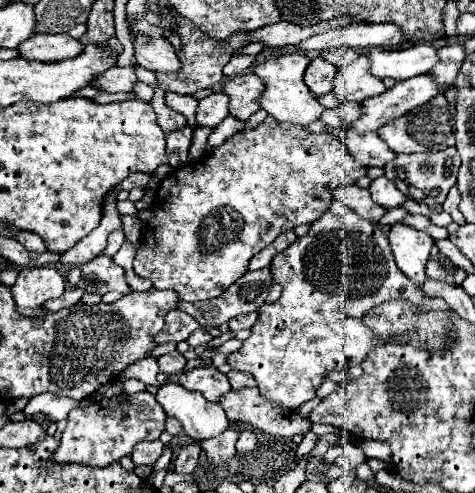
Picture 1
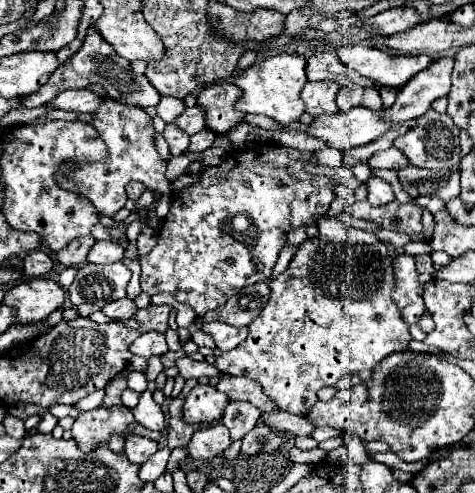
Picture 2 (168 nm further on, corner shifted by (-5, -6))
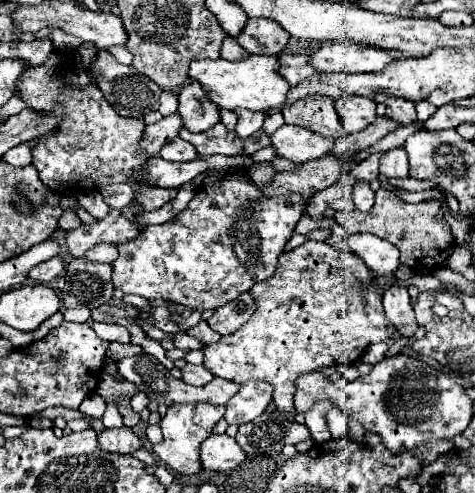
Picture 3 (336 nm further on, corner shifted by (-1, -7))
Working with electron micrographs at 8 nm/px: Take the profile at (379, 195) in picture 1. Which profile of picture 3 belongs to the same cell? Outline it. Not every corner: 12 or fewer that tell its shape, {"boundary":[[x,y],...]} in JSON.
{"boundary":[[367,181],[353,185],[353,201],[359,211],[373,207],[375,191]]}

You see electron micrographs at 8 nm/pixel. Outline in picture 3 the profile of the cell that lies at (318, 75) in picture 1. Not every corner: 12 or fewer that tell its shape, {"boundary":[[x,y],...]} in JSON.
{"boundary":[[311,95],[285,107],[285,123],[325,137],[343,137],[327,95]]}

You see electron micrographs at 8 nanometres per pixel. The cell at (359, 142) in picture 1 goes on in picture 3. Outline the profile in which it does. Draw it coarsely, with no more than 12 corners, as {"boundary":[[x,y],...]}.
{"boundary":[[391,149],[379,159],[385,177],[409,175],[407,153]]}

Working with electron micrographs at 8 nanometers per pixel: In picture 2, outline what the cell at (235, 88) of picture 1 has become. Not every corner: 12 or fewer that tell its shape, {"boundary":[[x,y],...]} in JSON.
{"boundary":[[227,80],[197,94],[209,130],[225,134],[243,120],[241,90]]}

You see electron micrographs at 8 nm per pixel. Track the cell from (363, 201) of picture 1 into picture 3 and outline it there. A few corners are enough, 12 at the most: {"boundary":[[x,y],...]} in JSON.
{"boundary":[[379,189],[371,211],[335,213],[349,235],[397,245],[413,269],[453,251],[439,199],[405,203]]}

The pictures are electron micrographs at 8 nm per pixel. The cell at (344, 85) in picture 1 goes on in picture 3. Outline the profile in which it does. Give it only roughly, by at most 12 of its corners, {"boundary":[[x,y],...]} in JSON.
{"boundary":[[343,95],[335,109],[347,133],[375,119],[369,97]]}

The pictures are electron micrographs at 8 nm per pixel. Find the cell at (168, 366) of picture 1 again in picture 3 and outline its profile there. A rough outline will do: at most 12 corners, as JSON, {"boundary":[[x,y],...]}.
{"boundary":[[187,363],[181,373],[189,385],[205,385],[213,379],[203,365]]}

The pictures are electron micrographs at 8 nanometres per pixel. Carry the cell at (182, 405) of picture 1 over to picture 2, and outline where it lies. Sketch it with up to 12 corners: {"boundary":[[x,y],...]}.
{"boundary":[[223,424],[197,430],[187,450],[195,460],[221,458],[231,446]]}

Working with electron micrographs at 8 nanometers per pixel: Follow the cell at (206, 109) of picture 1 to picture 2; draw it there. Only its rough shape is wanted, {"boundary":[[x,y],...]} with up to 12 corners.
{"boundary":[[187,108],[173,120],[187,134],[197,134],[205,126],[203,110]]}

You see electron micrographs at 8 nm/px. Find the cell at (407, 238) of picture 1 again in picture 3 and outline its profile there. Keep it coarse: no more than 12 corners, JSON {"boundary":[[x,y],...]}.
{"boundary":[[391,279],[383,309],[403,337],[417,329],[407,287]]}

